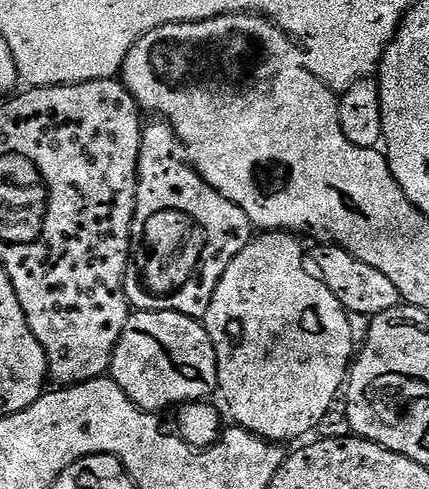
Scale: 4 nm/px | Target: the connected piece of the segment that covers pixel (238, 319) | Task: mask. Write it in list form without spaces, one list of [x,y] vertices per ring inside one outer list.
[[[264,231],[253,236],[244,250],[239,253],[226,267],[226,275],[218,283],[214,291],[214,299],[208,308],[206,328],[212,336],[212,342],[216,345],[216,357],[220,361],[220,385],[228,392],[228,401],[232,404],[232,413],[236,416],[235,424],[245,429],[251,429],[260,437],[279,439],[289,443],[295,437],[304,437],[328,412],[336,401],[336,396],[341,396],[346,385],[346,378],[350,373],[350,366],[354,361],[354,349],[352,353],[352,321],[344,302],[336,294],[319,272],[311,273],[308,270],[308,261],[304,258],[304,245],[299,241],[299,236],[288,231]]]

